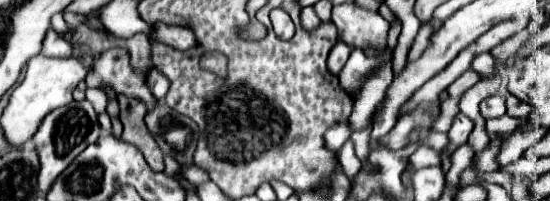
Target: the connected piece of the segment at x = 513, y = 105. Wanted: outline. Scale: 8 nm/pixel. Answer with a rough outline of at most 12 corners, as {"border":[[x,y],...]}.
{"border":[[505,91],[506,114],[527,117],[533,107]]}

